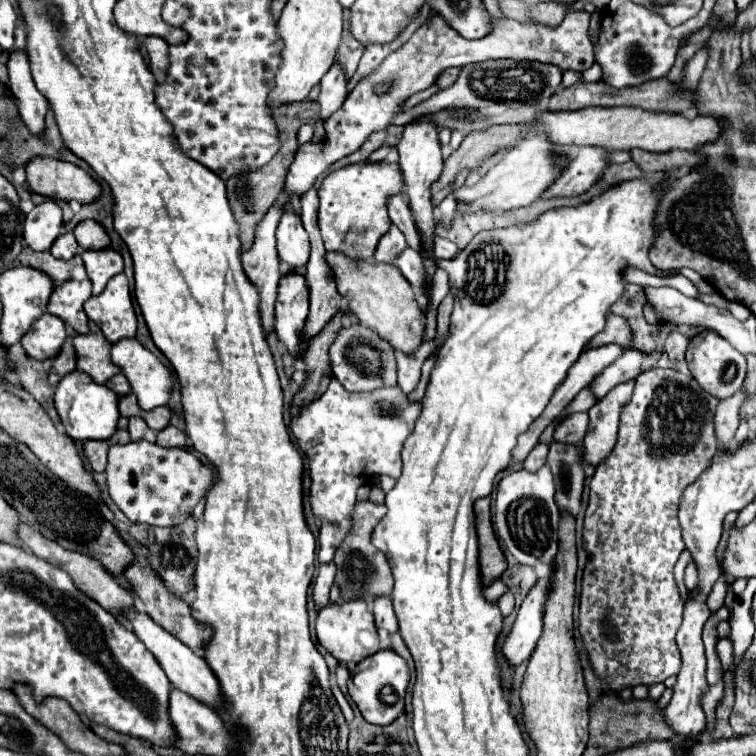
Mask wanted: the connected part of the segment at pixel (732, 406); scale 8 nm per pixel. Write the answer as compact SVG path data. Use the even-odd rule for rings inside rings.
M740 388L736 394L732 394L730 398L722 400L718 404L714 426L716 426L716 436L718 436L720 448L728 448L730 440L734 438L734 434L738 430L738 422L740 422L740 406L744 404L744 400L746 400L746 390Z

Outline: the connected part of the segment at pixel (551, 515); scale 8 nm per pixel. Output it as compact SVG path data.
M548 464L542 466L538 472L528 472L528 470L508 472L498 484L494 516L496 516L494 524L498 538L520 564L526 566L536 566L540 562L552 564L552 560L558 554L560 512L554 504L554 480Z

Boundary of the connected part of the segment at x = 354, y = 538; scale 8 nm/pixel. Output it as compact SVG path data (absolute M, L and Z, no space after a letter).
M356 502L354 526L334 556L334 562L338 566L336 584L342 590L342 600L352 600L352 598L372 600L376 596L386 596L392 592L394 578L390 572L390 564L386 556L378 548L374 548L374 544L370 542L372 530L376 528L376 524L382 520L384 514L386 514L386 506L378 506L372 502Z

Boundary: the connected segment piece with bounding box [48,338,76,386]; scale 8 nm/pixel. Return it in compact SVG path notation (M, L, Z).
M68 338L62 344L62 350L58 352L58 356L54 358L54 364L52 364L48 380L50 380L52 386L56 386L66 374L70 374L74 370L76 370L76 350L72 346L72 338Z

